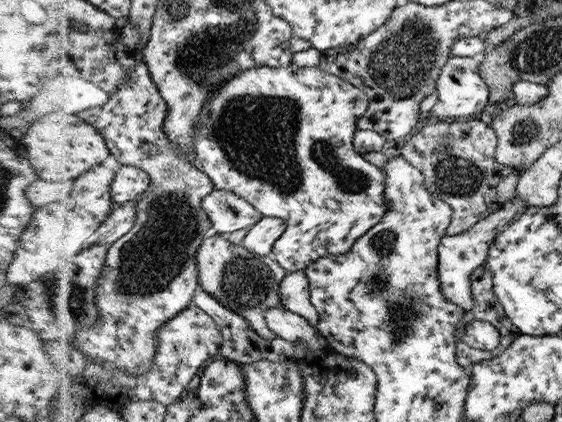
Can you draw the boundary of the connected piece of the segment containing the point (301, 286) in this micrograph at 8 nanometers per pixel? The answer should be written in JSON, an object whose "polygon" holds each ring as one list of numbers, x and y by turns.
{"polygon":[[307,271,290,273,282,285,283,307,307,318,311,326,319,322,319,314,310,302]]}

